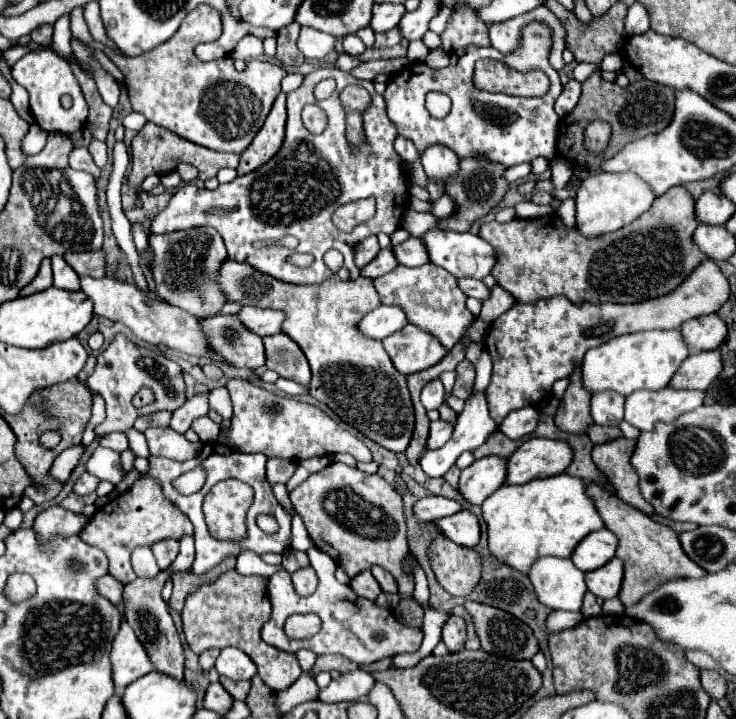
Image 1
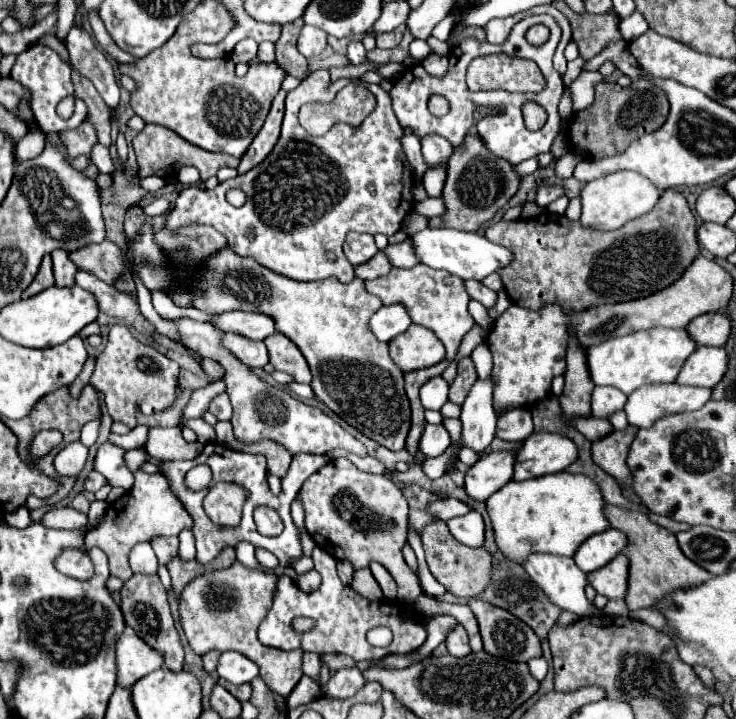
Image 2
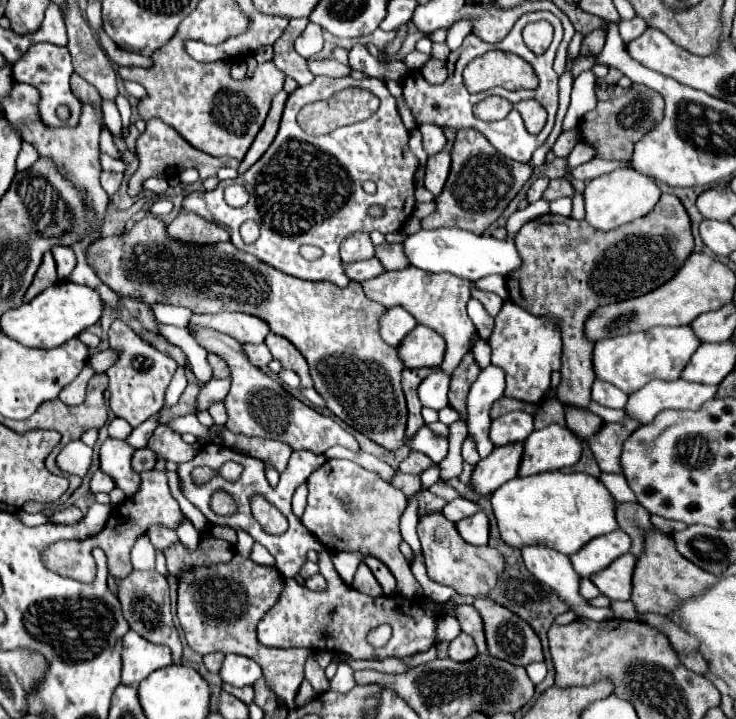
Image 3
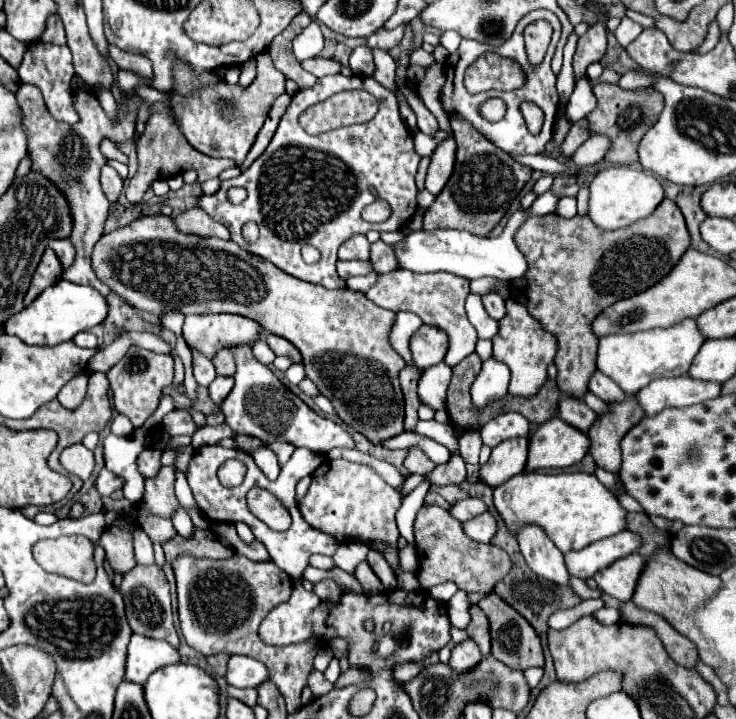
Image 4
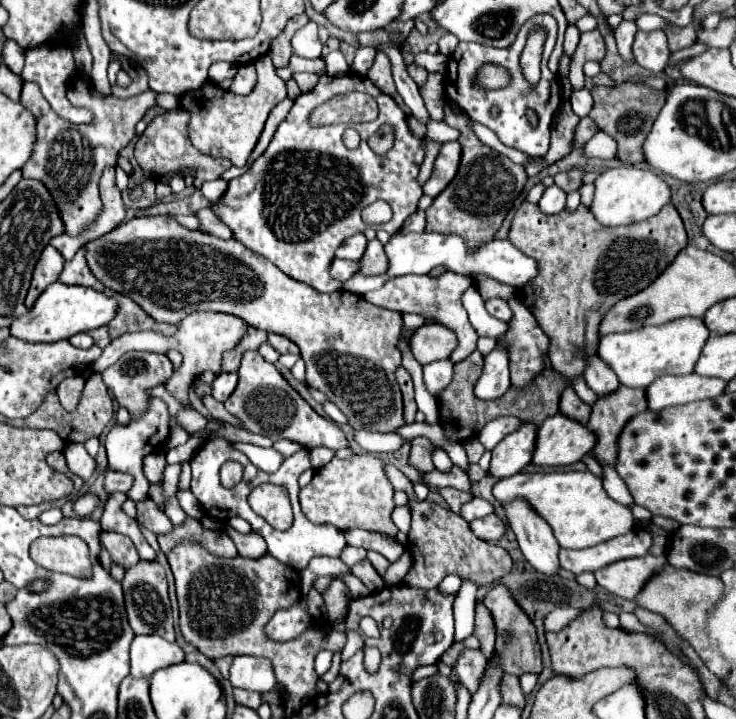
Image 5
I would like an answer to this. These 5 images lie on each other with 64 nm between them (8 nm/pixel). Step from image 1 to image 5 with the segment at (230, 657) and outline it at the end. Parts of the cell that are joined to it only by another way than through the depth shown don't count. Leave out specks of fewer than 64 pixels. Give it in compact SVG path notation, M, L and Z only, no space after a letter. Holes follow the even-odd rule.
M236 656L230 666L230 678L234 688L268 692L276 686L276 678L272 672L272 664L264 658L254 656Z

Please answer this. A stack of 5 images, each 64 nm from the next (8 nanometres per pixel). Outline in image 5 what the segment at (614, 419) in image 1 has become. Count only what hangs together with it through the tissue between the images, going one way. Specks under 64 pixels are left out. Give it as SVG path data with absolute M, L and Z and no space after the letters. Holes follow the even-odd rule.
M598 356L590 358L586 372L584 372L584 378L586 378L586 384L598 396L608 396L620 388L620 382L616 380L616 376L612 376L612 370L604 368L604 362L598 360Z

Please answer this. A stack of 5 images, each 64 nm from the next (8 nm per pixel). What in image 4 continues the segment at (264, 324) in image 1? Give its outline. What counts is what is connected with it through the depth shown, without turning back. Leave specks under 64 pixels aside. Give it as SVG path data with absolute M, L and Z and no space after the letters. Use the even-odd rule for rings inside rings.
M190 314L186 316L182 336L190 346L212 358L224 344L258 342L262 326L256 320L238 314Z

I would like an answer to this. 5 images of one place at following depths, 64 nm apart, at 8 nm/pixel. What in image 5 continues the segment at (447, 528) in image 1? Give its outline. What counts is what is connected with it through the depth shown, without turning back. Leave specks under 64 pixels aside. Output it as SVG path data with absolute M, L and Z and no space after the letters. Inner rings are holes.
M488 514L484 518L476 518L470 522L470 530L486 542L498 542L504 534L504 524L496 514Z

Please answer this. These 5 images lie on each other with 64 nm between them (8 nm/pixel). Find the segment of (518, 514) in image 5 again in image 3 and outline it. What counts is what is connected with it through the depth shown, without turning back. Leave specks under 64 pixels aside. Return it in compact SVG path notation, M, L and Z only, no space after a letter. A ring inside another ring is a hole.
M524 546L522 550L522 558L524 558L524 564L528 568L528 572L542 584L546 584L552 592L558 594L558 598L568 604L568 608L572 612L576 612L576 616L584 616L584 618L590 618L590 620L608 620L612 618L612 612L610 608L594 608L582 594L580 594L580 576L576 574L572 562L568 556L560 554L560 552L554 552L550 548L544 548L544 546Z

